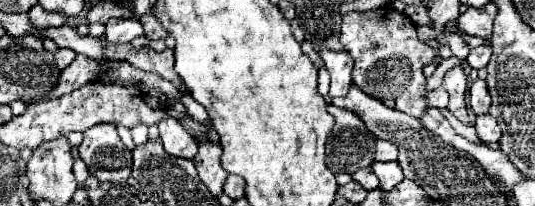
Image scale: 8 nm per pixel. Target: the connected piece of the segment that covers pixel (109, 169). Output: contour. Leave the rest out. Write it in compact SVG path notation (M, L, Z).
M95 125L83 133L79 155L99 181L123 183L131 175L131 151L121 143L115 125Z

